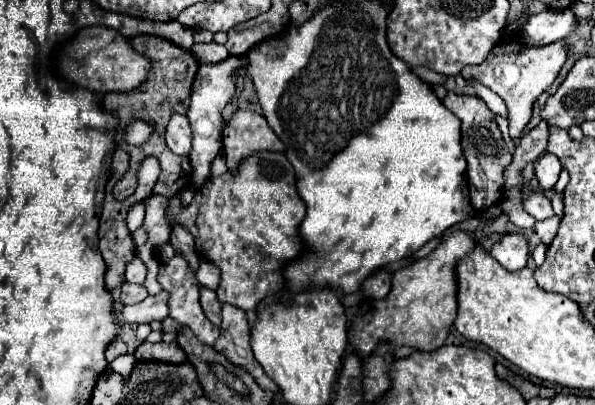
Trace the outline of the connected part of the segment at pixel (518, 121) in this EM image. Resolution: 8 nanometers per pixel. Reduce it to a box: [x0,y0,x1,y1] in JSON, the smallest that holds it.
[461,40,567,140]

